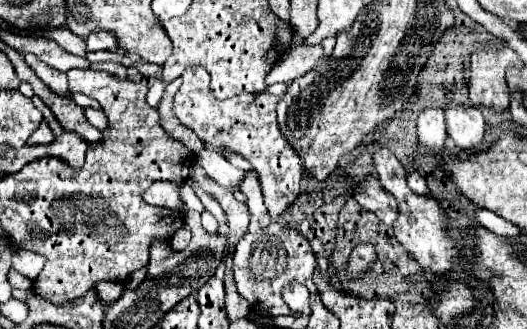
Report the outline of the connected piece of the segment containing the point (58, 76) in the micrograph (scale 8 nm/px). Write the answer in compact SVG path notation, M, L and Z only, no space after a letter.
M28 55L26 63L32 67L32 71L46 83L46 87L50 87L54 93L58 95L66 95L68 93L68 77L62 71L56 71L52 67L48 67L46 63L42 63L38 57Z

